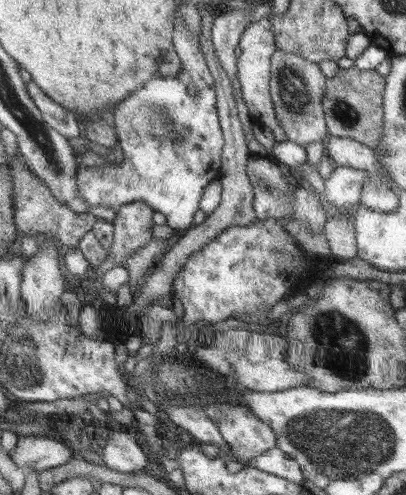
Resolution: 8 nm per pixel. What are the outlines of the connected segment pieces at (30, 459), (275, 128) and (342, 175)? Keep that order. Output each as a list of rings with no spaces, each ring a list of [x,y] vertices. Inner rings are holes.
[[[20,437],[10,452],[12,461],[24,471],[43,471],[68,464],[77,453],[61,438]]]
[[[262,18],[258,22],[250,23],[239,40],[239,46],[242,52],[237,57],[236,66],[238,72],[236,72],[236,77],[238,77],[238,81],[242,84],[240,86],[240,89],[242,89],[242,99],[248,105],[248,113],[252,116],[251,120],[256,124],[270,128],[276,142],[286,141],[286,134],[282,130],[282,126],[280,126],[280,120],[276,118],[274,102],[272,102],[270,96],[271,58],[277,48],[269,18]]]
[[[337,166],[325,179],[326,202],[336,208],[352,208],[362,202],[363,188],[368,179],[376,179],[377,175],[368,170],[351,169]]]

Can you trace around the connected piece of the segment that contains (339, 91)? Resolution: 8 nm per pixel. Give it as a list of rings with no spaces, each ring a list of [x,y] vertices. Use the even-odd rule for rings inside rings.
[[[355,66],[349,69],[339,68],[338,73],[328,79],[327,95],[323,98],[329,134],[340,138],[350,138],[375,149],[380,144],[380,138],[384,135],[384,128],[386,127],[386,109],[383,103],[386,101],[387,79],[376,70],[364,71]]]

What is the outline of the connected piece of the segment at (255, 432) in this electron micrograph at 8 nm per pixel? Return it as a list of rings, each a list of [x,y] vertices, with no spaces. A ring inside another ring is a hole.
[[[224,403],[207,407],[202,404],[202,407],[219,428],[238,462],[251,464],[256,457],[276,447],[278,438],[275,430],[259,420],[250,409]]]

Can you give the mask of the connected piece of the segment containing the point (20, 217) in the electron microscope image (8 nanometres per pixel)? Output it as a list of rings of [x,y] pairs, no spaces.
[[[17,150],[15,154],[16,156],[12,157],[11,162],[13,178],[12,212],[15,227],[25,232],[25,235],[35,238],[54,237],[61,246],[64,246],[65,250],[77,247],[78,243],[80,243],[80,238],[94,230],[98,217],[89,212],[79,214],[56,199],[51,189],[48,189],[43,181],[30,174],[20,150]]]

